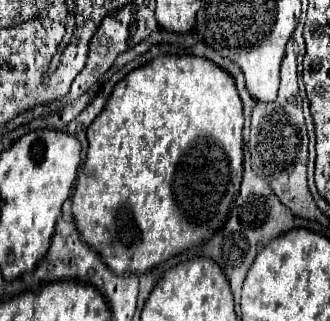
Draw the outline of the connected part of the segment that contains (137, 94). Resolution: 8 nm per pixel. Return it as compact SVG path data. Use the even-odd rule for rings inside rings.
M194 54L158 56L150 64L134 68L126 78L122 78L116 84L106 108L102 110L100 116L96 116L96 120L86 130L86 134L88 134L86 162L78 174L74 194L72 194L72 214L74 214L76 228L82 234L84 242L90 248L94 248L116 274L124 274L124 272L144 274L144 272L152 270L154 266L158 266L160 262L168 260L170 256L176 256L176 254L184 252L186 248L192 248L196 244L208 240L226 222L230 204L234 200L234 178L236 178L236 172L242 172L242 124L244 124L242 100L236 92L234 78L228 72L224 72L222 68L218 68L212 60L206 60L206 58L200 58Z

